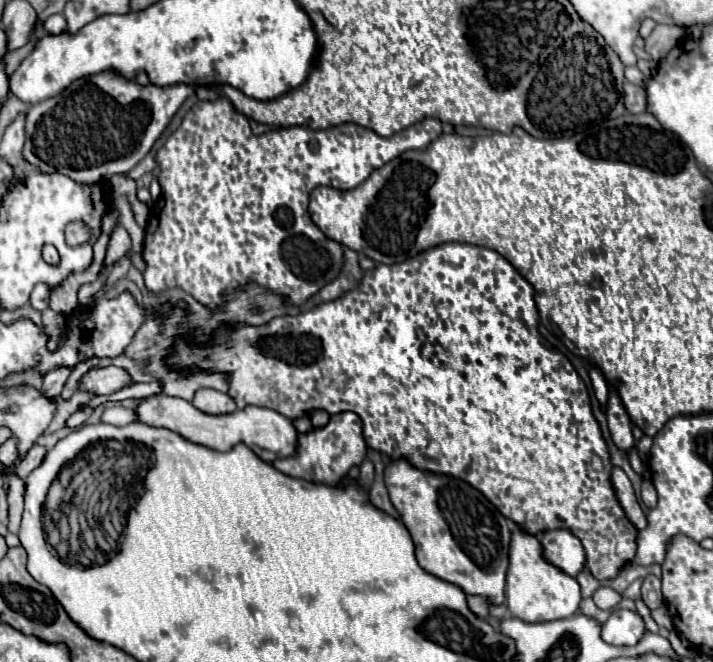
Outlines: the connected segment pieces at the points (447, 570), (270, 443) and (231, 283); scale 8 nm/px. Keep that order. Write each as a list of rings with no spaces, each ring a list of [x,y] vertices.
[[[407,460],[387,464],[385,484],[393,506],[401,514],[401,522],[415,542],[419,566],[459,586],[465,594],[477,594],[491,606],[501,606],[505,602],[505,574],[509,566],[509,520],[469,484],[457,478],[421,472],[409,466]]]
[[[151,396],[143,400],[143,404],[137,408],[139,422],[145,422],[149,426],[163,426],[169,428],[183,438],[203,444],[207,448],[225,452],[231,450],[235,444],[243,442],[249,430],[249,448],[265,462],[275,462],[277,458],[289,458],[297,454],[297,428],[289,418],[283,414],[271,410],[271,408],[261,408],[261,406],[245,406],[243,410],[235,410],[233,414],[223,414],[223,416],[211,416],[201,410],[197,410],[191,402],[185,402],[181,398],[169,398],[169,396]]]
[[[225,96],[199,100],[155,154],[159,164],[157,180],[161,184],[161,196],[151,208],[143,248],[143,276],[151,292],[181,286],[199,302],[217,306],[223,292],[255,280],[273,292],[289,296],[293,304],[303,304],[309,296],[331,282],[343,266],[339,248],[329,244],[327,236],[309,220],[307,204],[311,190],[317,186],[353,190],[369,178],[373,170],[407,150],[429,146],[443,132],[439,120],[425,118],[389,138],[381,138],[373,130],[357,124],[341,124],[327,130],[293,126],[255,136],[249,128],[249,120],[245,120],[247,118],[237,112]]]

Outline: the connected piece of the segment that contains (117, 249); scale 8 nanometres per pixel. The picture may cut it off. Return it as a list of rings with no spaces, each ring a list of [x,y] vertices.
[[[117,224],[117,228],[111,232],[109,244],[107,244],[107,256],[105,256],[105,264],[115,264],[121,256],[125,256],[131,248],[131,238],[125,232],[125,228],[121,224]]]

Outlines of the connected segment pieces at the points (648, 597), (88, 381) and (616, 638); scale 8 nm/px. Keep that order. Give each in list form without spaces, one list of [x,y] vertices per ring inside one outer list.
[[[649,574],[645,580],[643,580],[643,586],[641,586],[641,598],[643,602],[653,610],[653,608],[659,608],[663,606],[663,594],[661,594],[661,580],[653,574]]]
[[[109,366],[103,370],[89,370],[83,380],[81,380],[81,388],[83,390],[91,390],[95,394],[111,394],[123,386],[129,384],[129,378],[123,370]]]
[[[613,610],[601,626],[601,638],[613,646],[635,646],[647,632],[643,618],[633,610]]]

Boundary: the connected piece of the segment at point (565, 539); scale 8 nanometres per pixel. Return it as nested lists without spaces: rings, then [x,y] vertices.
[[[549,530],[541,534],[543,556],[569,576],[577,576],[585,566],[585,552],[581,542],[569,530]]]

